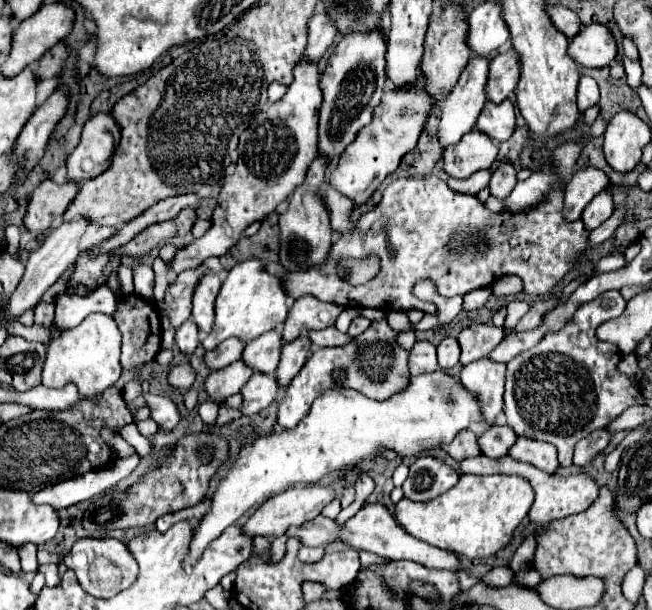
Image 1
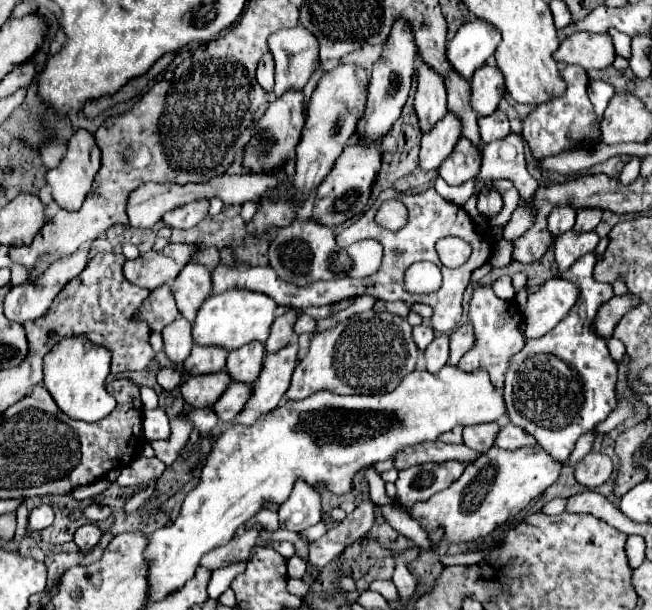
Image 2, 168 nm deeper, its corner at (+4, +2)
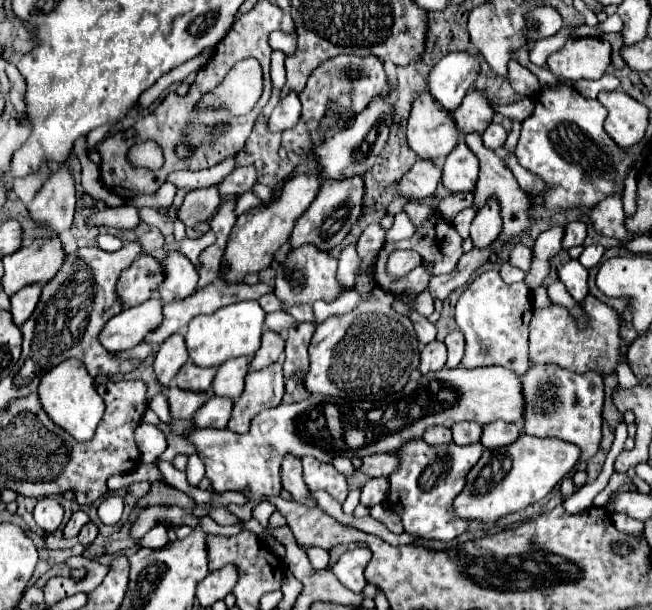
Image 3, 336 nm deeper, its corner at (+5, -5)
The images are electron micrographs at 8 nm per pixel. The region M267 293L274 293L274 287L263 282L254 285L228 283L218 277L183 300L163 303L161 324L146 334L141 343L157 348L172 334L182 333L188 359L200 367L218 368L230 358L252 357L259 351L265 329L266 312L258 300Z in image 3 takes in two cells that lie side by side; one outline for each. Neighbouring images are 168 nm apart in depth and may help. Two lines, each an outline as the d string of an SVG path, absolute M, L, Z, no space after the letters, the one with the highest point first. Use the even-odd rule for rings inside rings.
M222 277L214 279L214 281L207 285L207 287L201 287L201 289L196 289L193 294L189 297L174 301L171 303L163 303L162 308L162 322L157 328L148 334L145 338L142 338L141 343L150 344L152 347L157 348L161 345L165 339L170 338L172 334L185 333L186 328L188 328L189 322L192 318L196 318L199 315L210 315L236 302L241 301L258 301L260 298L264 297L264 294L274 293L274 287L269 286L263 282L259 282L254 285L244 284L244 283L228 283L225 282Z
M241 301L217 310L214 314L192 318L184 335L188 359L200 367L218 368L230 358L252 357L259 351L266 312L259 301Z

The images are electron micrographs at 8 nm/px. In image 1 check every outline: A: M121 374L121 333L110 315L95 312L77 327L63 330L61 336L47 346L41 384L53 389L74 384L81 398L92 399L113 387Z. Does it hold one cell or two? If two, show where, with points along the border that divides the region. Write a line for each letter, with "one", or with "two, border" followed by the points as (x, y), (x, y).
A: one

